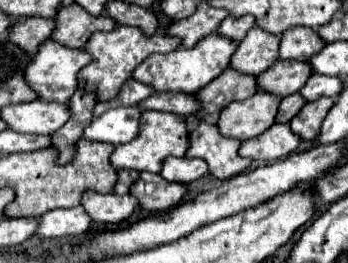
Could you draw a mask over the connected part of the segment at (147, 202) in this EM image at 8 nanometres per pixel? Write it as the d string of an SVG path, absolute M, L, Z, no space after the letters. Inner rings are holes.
M142 172L140 180L130 188L130 194L134 194L140 200L140 206L150 212L166 212L172 206L178 206L182 196L186 194L186 186L178 182L168 182L160 174Z

